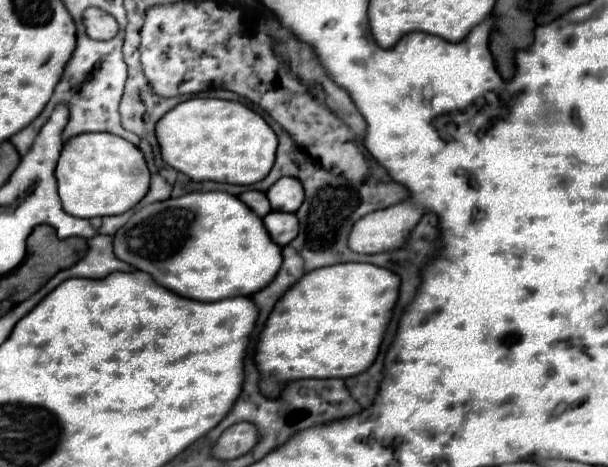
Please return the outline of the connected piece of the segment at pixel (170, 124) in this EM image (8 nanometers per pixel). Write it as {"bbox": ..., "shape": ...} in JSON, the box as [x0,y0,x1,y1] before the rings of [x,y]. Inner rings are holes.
{"bbox":[156,98,278,186],"shape":[[[190,98],[172,108],[156,128],[162,158],[192,180],[214,180],[250,186],[268,176],[274,166],[278,138],[266,120],[240,102]]]}

